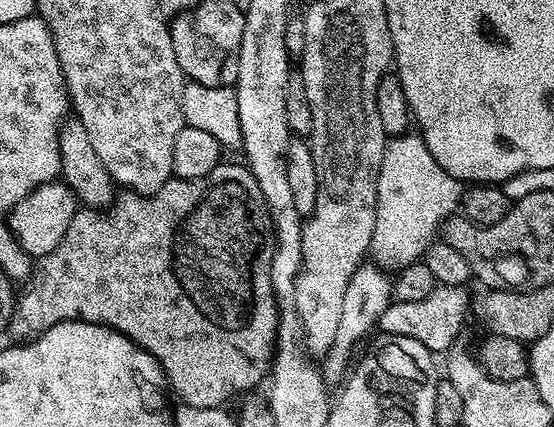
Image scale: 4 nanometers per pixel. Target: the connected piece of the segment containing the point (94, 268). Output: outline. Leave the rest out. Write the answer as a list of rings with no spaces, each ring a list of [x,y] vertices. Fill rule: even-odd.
[[[224,161],[220,166],[210,169],[206,177],[197,179],[173,177],[152,195],[137,195],[134,191],[124,189],[111,200],[107,211],[108,215],[100,215],[104,213],[96,209],[77,210],[58,245],[38,259],[26,283],[29,291],[29,317],[36,319],[41,315],[44,318],[42,321],[44,327],[77,319],[83,323],[97,323],[122,333],[156,358],[156,364],[164,371],[171,394],[173,396],[176,394],[180,398],[179,402],[185,407],[198,409],[224,407],[227,399],[235,391],[246,393],[256,389],[260,382],[263,384],[269,378],[272,369],[273,352],[276,349],[276,327],[279,325],[275,291],[271,285],[271,259],[276,249],[276,237],[272,234],[272,215],[268,212],[262,189],[258,187],[258,181],[254,181],[247,166],[240,164],[239,167],[236,163]]]

